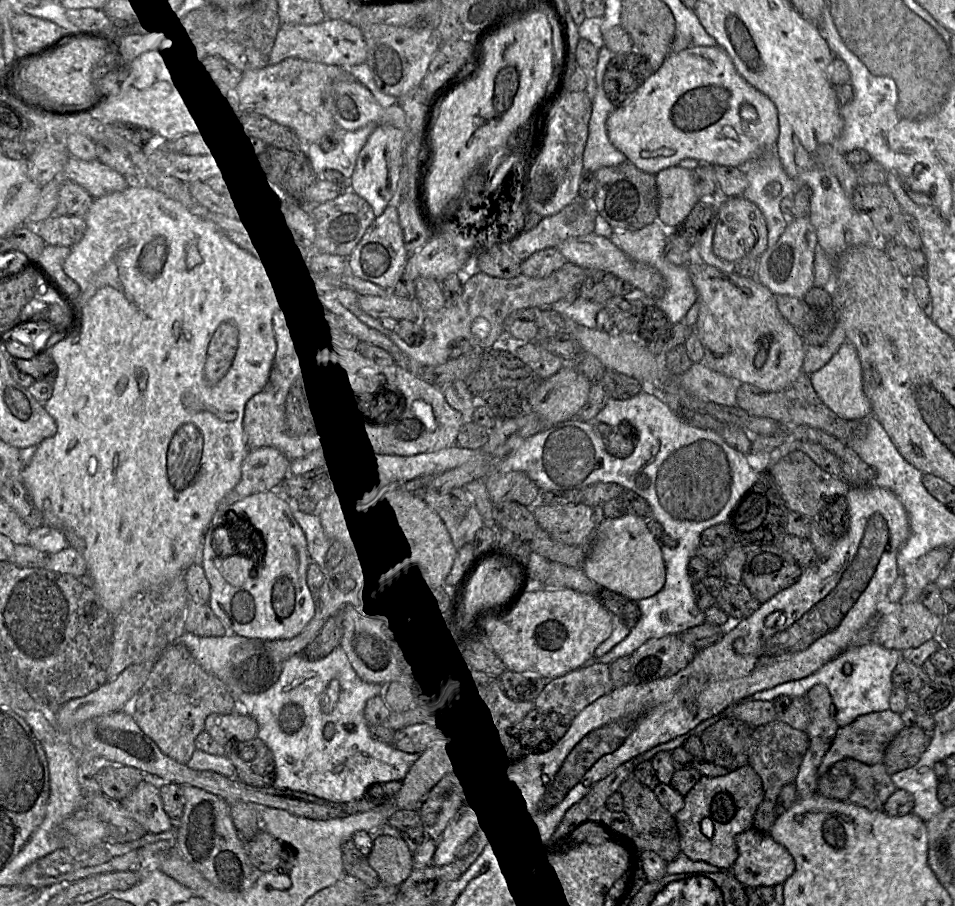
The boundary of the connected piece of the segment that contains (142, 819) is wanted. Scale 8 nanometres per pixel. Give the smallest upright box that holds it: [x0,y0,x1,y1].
[120,782,175,834]

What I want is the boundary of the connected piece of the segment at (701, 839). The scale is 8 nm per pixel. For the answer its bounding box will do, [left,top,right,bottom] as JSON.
[674,765,764,869]

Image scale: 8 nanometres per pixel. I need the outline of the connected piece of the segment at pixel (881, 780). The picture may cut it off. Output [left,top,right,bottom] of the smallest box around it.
[817,758,897,810]

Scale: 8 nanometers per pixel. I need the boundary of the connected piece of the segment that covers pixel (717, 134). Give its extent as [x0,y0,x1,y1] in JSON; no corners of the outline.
[606,46,779,174]

